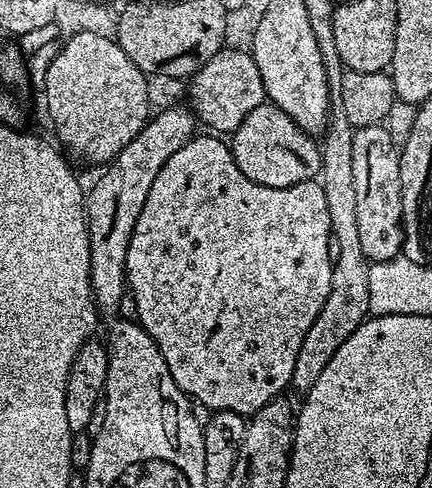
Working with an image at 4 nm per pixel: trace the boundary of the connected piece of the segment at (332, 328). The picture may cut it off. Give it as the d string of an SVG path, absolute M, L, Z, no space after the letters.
M327 71L328 102L330 118L326 121L326 131L320 140L322 149L322 170L320 183L324 190L324 202L328 202L328 218L330 219L330 235L336 255L332 263L332 286L328 290L328 298L316 314L316 322L308 326L308 334L304 334L304 342L300 342L300 354L296 354L296 366L292 370L290 388L304 394L316 386L316 378L320 378L324 366L332 359L332 354L348 342L348 338L371 315L368 298L368 274L371 261L366 259L364 250L360 250L360 234L356 227L356 181L352 175L352 142L355 129L348 122L348 114L344 114L344 98L342 97L342 72Z

